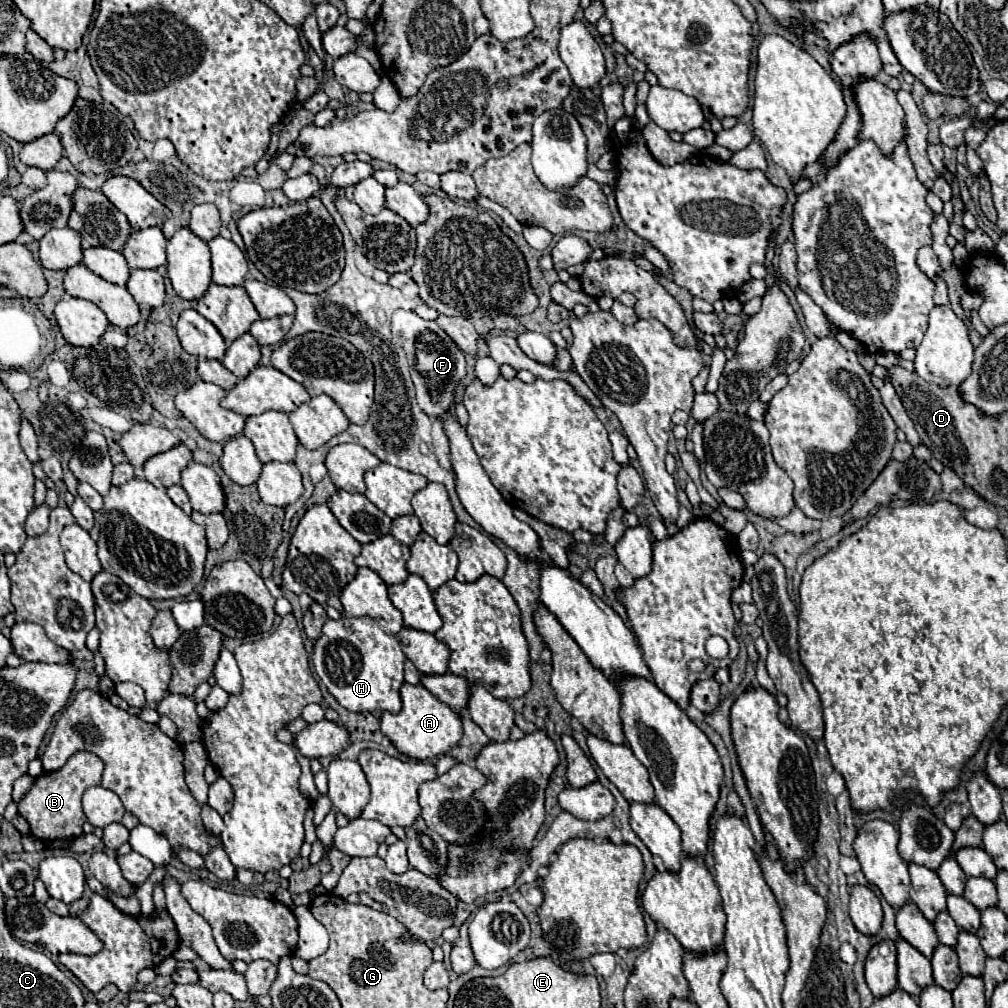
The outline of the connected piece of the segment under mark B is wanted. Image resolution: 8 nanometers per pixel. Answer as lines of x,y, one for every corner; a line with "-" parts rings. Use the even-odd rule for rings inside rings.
86,751
74,753
62,769
40,775
30,787
30,791
18,803
18,813
28,821
30,835
38,841
84,837
82,825
86,823
86,815
82,813
80,797
88,787
100,785
100,781
102,781
102,759
96,753

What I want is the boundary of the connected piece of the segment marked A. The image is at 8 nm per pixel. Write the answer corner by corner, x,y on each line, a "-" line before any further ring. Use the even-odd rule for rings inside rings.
404,683
400,689
400,695
402,695
402,711
398,715
384,713
380,719
382,733
394,743
394,747
400,753
418,761
430,761
458,747
464,735
464,729
462,729
460,715
454,709
438,701
438,697
434,697
424,685

